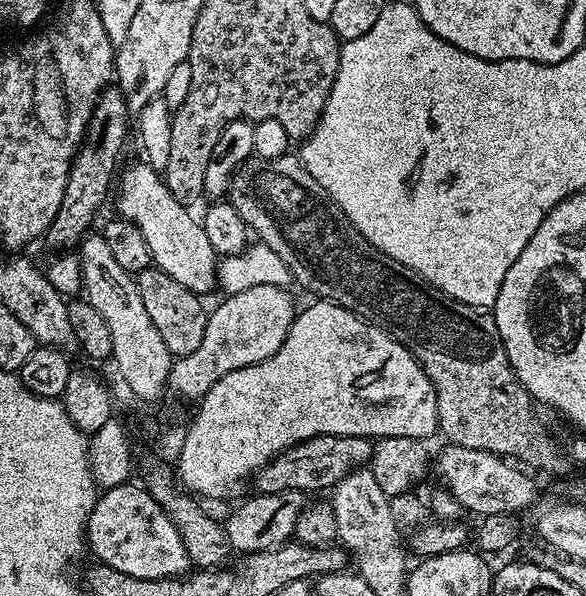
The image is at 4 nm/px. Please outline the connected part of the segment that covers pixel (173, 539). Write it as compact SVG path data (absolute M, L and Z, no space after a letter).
M127 482L107 488L94 503L92 514L86 523L89 551L94 551L95 561L107 564L120 574L132 574L132 578L155 580L173 576L181 578L191 571L192 561L180 538L180 530L158 505L156 498L145 487Z

